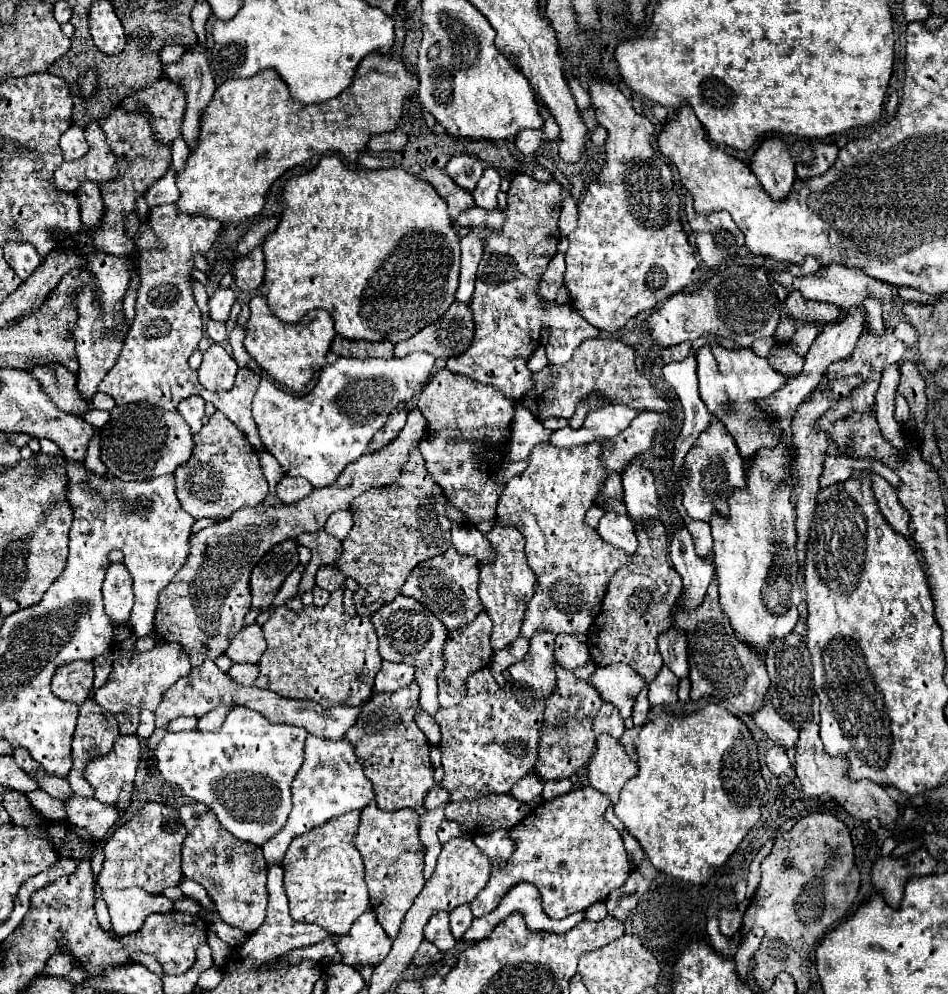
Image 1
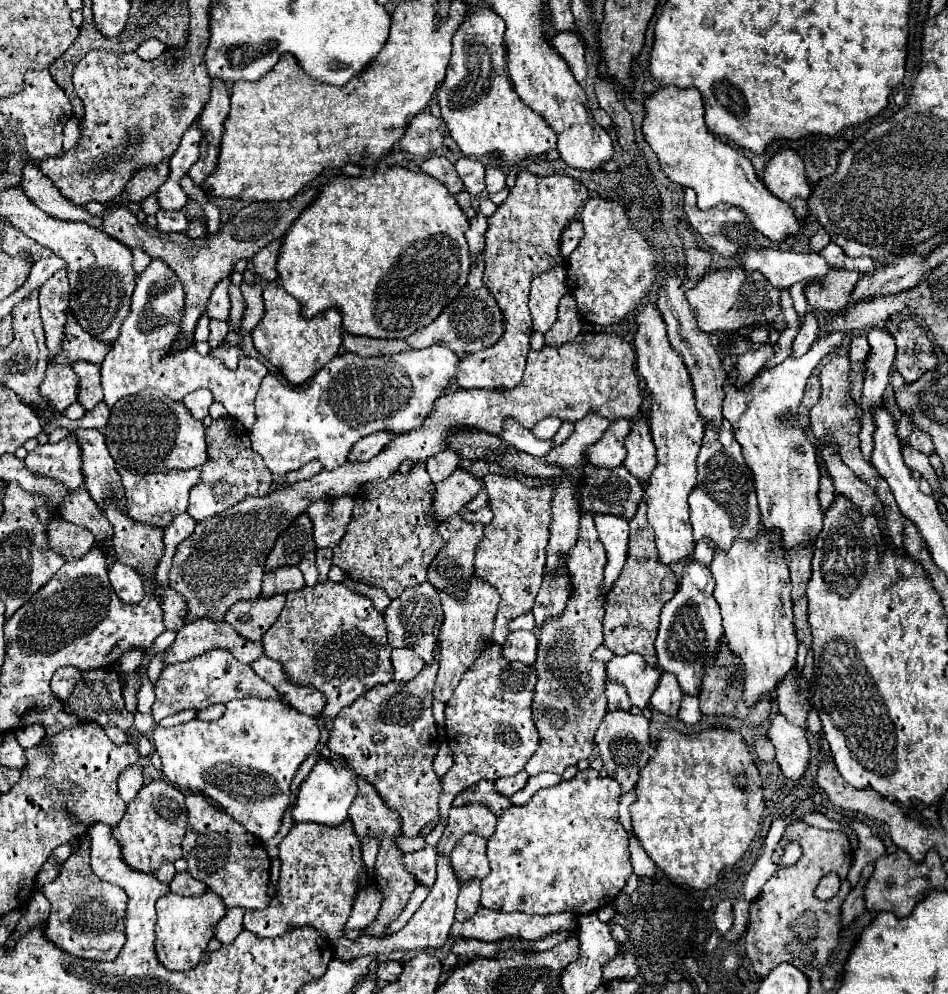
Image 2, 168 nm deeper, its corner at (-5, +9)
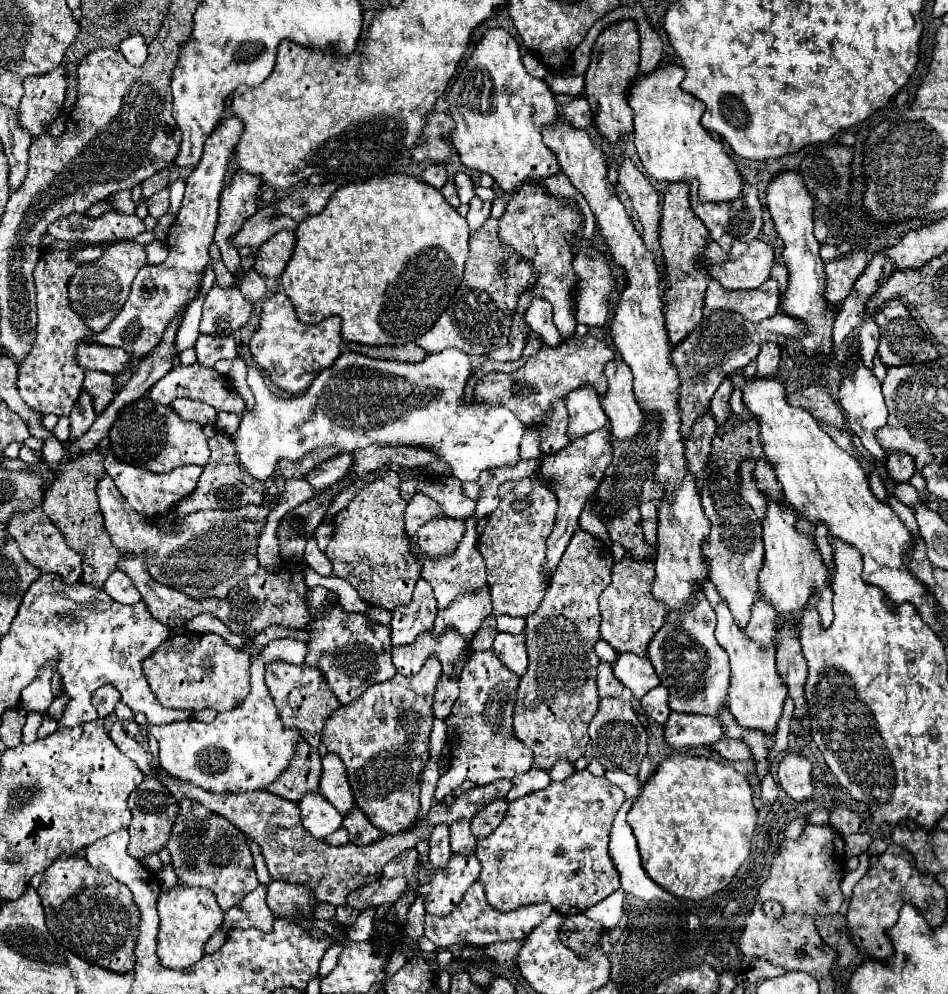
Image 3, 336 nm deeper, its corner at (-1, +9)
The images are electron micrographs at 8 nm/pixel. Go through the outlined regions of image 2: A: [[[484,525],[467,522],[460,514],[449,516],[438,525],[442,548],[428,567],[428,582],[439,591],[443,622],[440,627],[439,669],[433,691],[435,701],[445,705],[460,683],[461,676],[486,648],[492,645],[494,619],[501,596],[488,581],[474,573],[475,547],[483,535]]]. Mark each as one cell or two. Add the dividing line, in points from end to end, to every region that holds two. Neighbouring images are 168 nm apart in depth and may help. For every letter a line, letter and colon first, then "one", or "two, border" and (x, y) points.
A: two, border (473, 572), (466, 581), (464, 590), (457, 595), (453, 595), (448, 591), (439, 591)

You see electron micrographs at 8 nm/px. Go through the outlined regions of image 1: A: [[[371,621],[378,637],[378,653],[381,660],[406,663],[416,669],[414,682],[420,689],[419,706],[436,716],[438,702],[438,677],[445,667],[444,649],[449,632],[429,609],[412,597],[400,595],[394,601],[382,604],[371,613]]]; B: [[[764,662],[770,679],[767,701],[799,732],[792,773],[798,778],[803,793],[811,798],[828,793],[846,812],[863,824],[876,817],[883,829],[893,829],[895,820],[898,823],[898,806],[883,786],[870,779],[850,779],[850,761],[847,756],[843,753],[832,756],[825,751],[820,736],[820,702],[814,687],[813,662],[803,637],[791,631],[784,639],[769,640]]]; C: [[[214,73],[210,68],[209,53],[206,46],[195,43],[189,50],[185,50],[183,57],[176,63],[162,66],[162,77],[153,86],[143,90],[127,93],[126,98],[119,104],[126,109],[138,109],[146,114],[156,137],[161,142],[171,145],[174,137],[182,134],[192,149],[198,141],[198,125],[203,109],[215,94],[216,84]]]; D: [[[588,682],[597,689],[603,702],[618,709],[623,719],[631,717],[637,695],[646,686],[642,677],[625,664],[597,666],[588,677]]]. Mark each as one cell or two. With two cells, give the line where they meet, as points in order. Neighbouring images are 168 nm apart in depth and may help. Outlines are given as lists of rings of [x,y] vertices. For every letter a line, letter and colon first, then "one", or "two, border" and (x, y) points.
A: one
B: one
C: two, border (162, 76), (164, 75), (176, 84), (184, 93), (185, 109), (181, 121), (182, 133)
D: one

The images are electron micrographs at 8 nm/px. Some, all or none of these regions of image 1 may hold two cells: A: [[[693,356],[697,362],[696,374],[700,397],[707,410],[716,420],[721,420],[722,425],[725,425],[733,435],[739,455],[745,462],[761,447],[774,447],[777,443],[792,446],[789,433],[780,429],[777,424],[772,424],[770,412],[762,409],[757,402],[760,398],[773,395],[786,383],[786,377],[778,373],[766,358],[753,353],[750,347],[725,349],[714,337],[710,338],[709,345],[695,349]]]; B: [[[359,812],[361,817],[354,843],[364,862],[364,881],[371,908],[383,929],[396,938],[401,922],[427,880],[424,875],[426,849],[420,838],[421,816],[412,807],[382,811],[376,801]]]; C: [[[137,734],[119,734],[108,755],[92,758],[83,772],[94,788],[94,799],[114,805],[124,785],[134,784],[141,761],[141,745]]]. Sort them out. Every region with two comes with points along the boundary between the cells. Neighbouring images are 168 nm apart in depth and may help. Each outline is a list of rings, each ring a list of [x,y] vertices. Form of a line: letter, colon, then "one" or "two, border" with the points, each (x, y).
A: one
B: one
C: one

